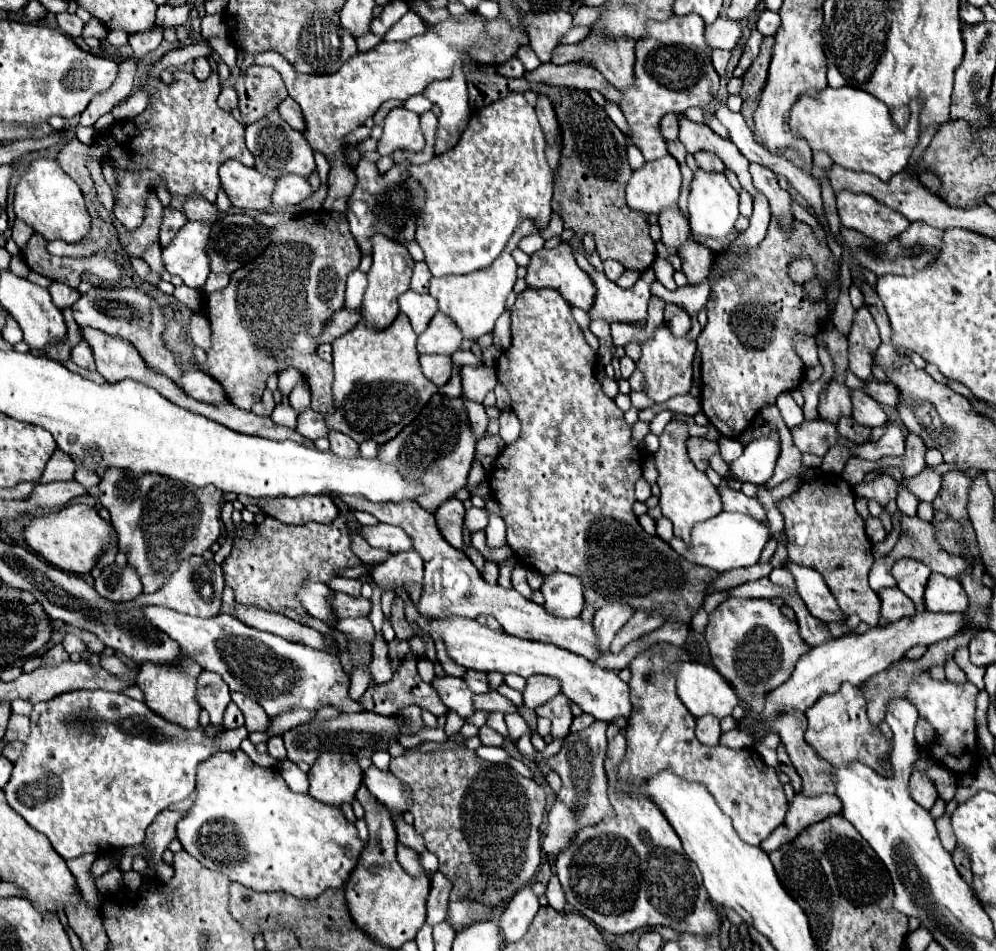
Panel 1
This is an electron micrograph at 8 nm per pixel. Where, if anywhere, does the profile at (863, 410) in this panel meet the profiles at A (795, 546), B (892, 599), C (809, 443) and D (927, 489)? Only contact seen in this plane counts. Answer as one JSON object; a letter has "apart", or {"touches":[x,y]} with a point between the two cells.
{"A":"apart","B":"apart","C":"apart","D":"apart"}

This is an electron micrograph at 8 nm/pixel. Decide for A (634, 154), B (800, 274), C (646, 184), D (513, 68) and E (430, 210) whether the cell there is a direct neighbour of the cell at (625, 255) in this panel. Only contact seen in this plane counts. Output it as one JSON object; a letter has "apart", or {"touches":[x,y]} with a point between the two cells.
{"A":{"touches":[627,157]},"B":"apart","C":{"touches":[625,199]},"D":{"touches":[509,78]},"E":{"touches":[500,98]}}

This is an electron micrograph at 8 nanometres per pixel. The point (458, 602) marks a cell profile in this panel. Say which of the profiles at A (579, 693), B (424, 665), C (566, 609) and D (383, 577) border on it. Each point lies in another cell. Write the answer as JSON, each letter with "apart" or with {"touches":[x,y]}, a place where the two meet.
{"A":{"touches":[550,643]},"B":"apart","C":{"touches":[558,615]},"D":{"touches":[422,574]}}

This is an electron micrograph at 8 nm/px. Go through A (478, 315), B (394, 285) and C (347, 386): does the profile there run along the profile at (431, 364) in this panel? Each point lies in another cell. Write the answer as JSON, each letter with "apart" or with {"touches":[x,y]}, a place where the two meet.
{"A":"apart","B":"apart","C":{"touches":[424,374]}}

